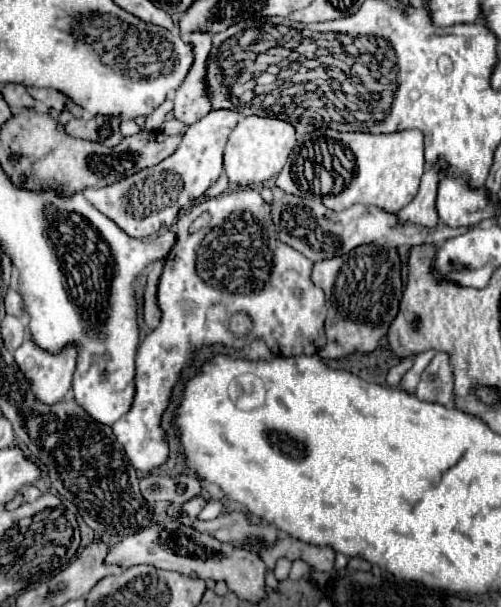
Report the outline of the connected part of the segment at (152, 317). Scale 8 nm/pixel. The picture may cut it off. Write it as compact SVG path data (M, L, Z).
M155 262L155 266L147 276L147 286L143 294L143 318L149 328L155 328L161 318L161 312L157 308L157 280L159 280L161 268L163 268L163 262Z

